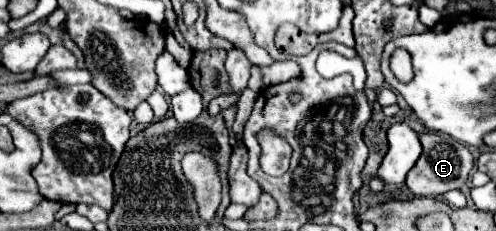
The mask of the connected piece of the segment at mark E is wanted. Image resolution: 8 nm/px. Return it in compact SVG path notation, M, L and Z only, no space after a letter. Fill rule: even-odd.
M424 132L420 136L420 142L424 150L416 166L406 176L408 192L414 196L434 196L436 198L448 190L458 190L468 180L468 174L474 168L474 158L470 150L464 144L456 142L454 138L446 134L438 134L438 132Z

